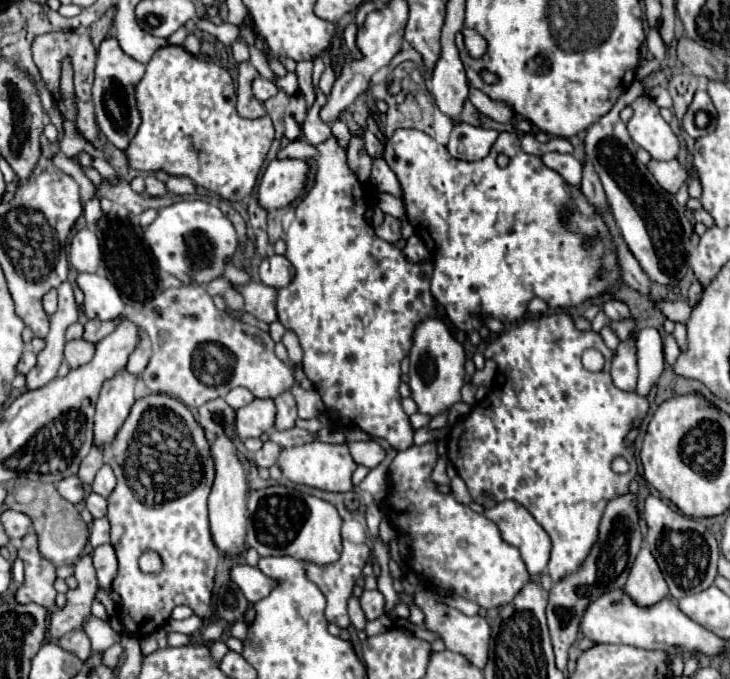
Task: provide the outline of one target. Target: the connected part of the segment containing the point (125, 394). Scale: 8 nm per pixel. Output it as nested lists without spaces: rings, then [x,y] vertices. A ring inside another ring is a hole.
[[[126,370],[116,374],[112,380],[106,380],[96,406],[96,422],[94,422],[94,442],[100,450],[106,450],[116,432],[128,418],[128,412],[134,404],[134,386],[136,378]]]

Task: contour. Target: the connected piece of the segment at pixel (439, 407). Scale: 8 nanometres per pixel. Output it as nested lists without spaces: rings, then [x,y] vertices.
[[[428,318],[424,322],[420,322],[420,328],[414,330],[412,336],[412,348],[410,348],[410,392],[412,392],[412,400],[418,406],[420,414],[426,416],[438,416],[442,412],[448,412],[456,402],[460,402],[460,388],[464,386],[464,348],[460,342],[456,342],[452,338],[452,334],[448,332],[446,324],[438,318]]]

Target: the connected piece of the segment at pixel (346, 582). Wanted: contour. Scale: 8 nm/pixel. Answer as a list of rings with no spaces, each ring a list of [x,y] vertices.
[[[344,542],[344,550],[338,562],[334,564],[326,564],[326,566],[318,566],[318,564],[306,564],[306,576],[322,590],[322,594],[326,596],[326,620],[338,624],[340,628],[348,628],[350,626],[350,618],[348,618],[348,600],[352,596],[352,588],[356,584],[356,580],[362,576],[362,568],[366,564],[370,556],[370,546],[368,544],[354,544],[354,542]]]

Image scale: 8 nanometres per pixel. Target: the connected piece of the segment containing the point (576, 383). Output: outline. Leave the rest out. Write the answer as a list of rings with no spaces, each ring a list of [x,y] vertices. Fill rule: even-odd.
[[[566,312],[526,316],[512,328],[494,336],[484,350],[484,358],[498,364],[496,378],[488,394],[476,402],[472,412],[450,428],[448,458],[464,478],[474,502],[484,508],[492,508],[504,500],[514,500],[536,518],[552,540],[548,574],[556,582],[560,576],[574,572],[584,562],[584,556],[588,556],[592,544],[596,542],[598,522],[606,504],[624,494],[634,480],[636,458],[634,452],[624,448],[624,436],[628,434],[634,418],[646,416],[650,404],[635,392],[622,392],[612,384],[612,350],[604,344],[598,332],[580,332],[574,326],[574,318]],[[586,348],[596,348],[604,354],[604,370],[588,372],[582,366],[580,358]],[[618,456],[630,464],[626,474],[616,474],[612,470],[612,462]],[[484,490],[492,492],[492,500],[482,498]]]

